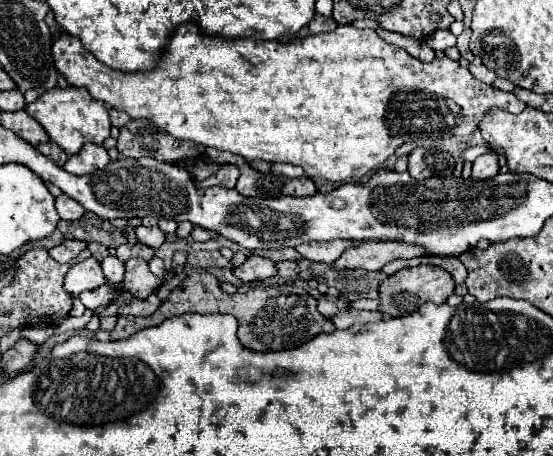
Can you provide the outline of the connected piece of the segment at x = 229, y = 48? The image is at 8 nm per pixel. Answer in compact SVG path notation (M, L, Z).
M185 23L185 25L179 25L171 33L169 43L165 45L165 51L161 53L161 59L157 61L157 65L151 71L119 71L119 69L113 69L113 67L107 67L105 63L97 61L89 51L85 51L77 37L71 37L69 33L61 31L61 33L53 33L53 61L59 69L59 73L67 79L69 87L85 87L93 99L103 101L111 109L125 111L131 119L149 119L157 127L171 133L179 141L193 141L193 143L201 143L205 147L215 147L219 151L229 151L229 153L245 157L247 161L263 159L263 161L269 161L269 163L299 165L299 167L303 167L305 175L309 175L311 179L325 179L325 181L339 181L339 183L361 179L367 173L379 169L385 163L385 159L391 157L393 151L407 141L413 141L413 139L419 139L419 137L471 135L473 131L477 131L485 111L497 107L497 109L505 109L509 113L521 113L527 107L513 93L505 93L505 91L499 91L499 89L495 89L487 83L477 81L469 73L469 69L461 67L457 61L441 57L441 59L433 59L431 63L423 63L423 61L411 57L405 49L399 49L399 47L383 41L373 29L357 29L353 25L343 25L343 27L337 27L335 31L329 31L329 33L297 37L289 43L281 43L281 41L265 41L265 39L257 39L257 37L243 37L243 39L207 37L207 35L201 33L197 23Z

